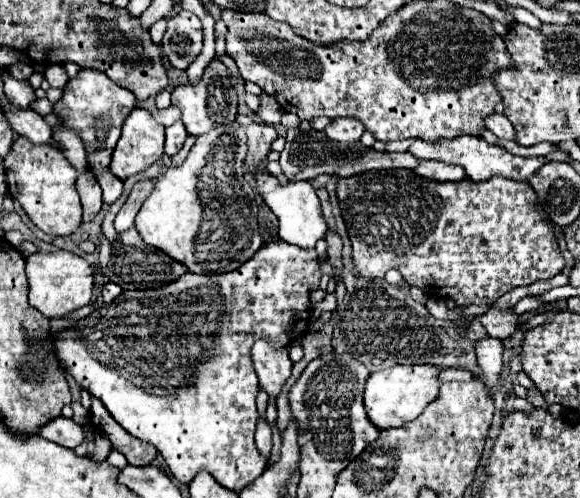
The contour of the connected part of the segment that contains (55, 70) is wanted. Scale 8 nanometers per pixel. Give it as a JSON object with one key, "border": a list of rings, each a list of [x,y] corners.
{"border":[[[51,64],[49,68],[45,68],[45,80],[49,82],[49,86],[53,88],[63,88],[67,84],[67,74],[65,68],[59,64]]]}

